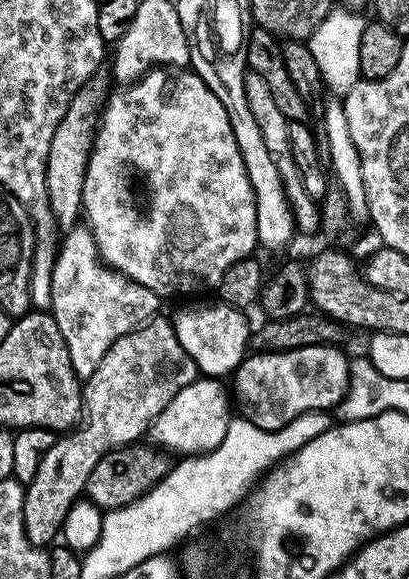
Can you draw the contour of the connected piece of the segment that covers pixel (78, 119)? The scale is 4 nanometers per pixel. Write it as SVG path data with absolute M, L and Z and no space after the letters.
M78 92L70 100L63 120L55 128L45 165L47 208L63 230L69 230L73 226L73 206L75 210L75 200L81 197L81 185L85 179L89 155L93 152L93 139L99 121L99 102L97 106L96 96L85 93Z

